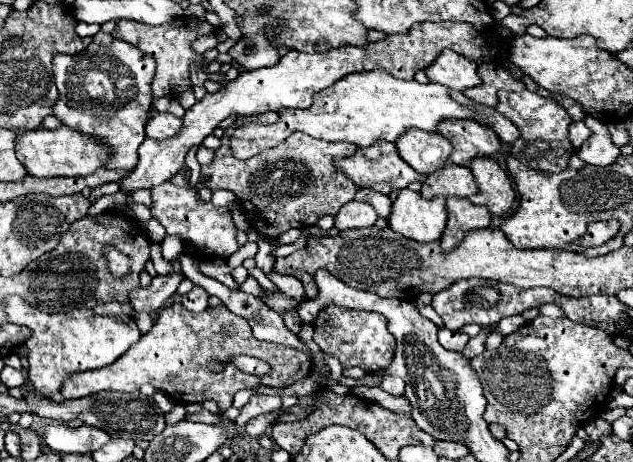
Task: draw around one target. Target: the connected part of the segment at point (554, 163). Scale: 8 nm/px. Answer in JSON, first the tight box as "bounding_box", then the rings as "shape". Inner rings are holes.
{"bounding_box":[495,88,575,172],"shape":[[[527,88],[521,92],[501,90],[497,96],[499,104],[495,110],[501,112],[505,118],[509,118],[521,132],[521,136],[511,144],[511,154],[533,170],[563,172],[567,168],[571,154],[575,152],[575,148],[569,144],[569,134],[567,134],[567,128],[573,120],[569,118],[565,108],[559,102],[543,98]]]}

